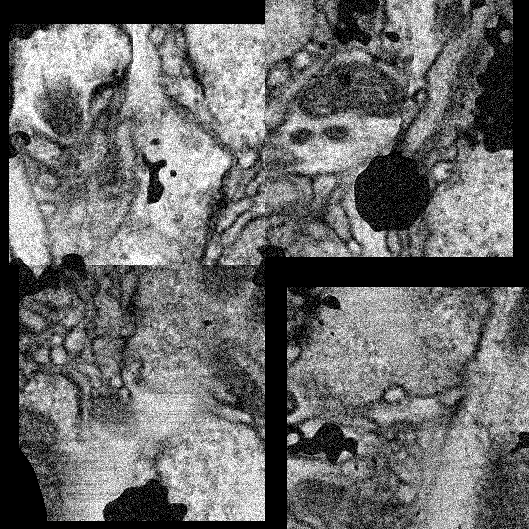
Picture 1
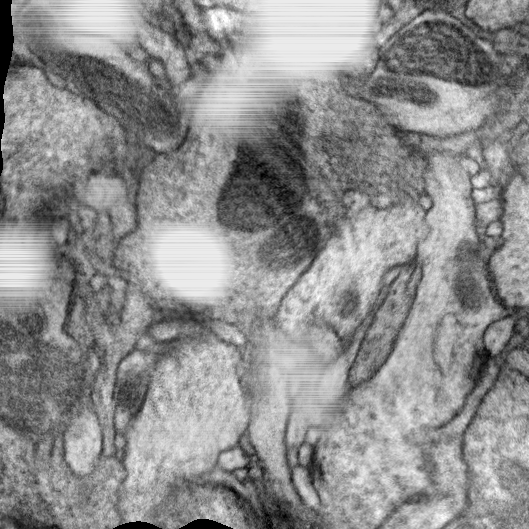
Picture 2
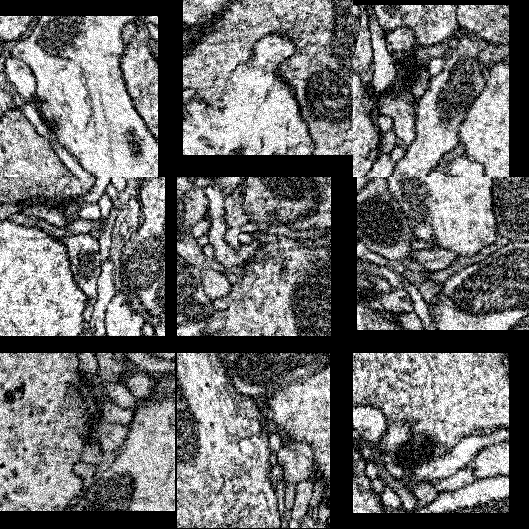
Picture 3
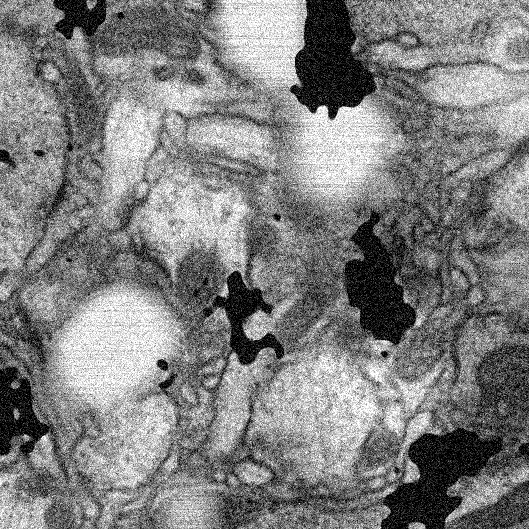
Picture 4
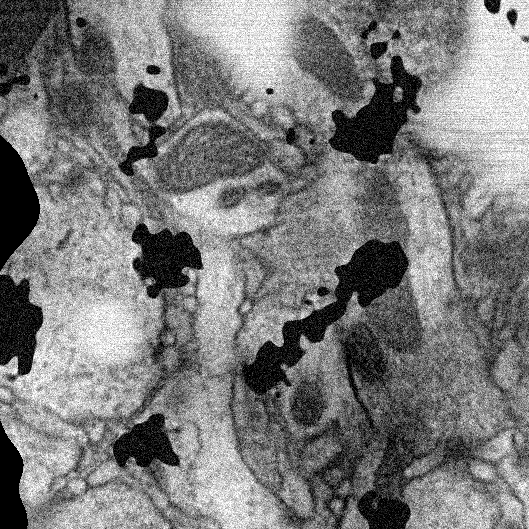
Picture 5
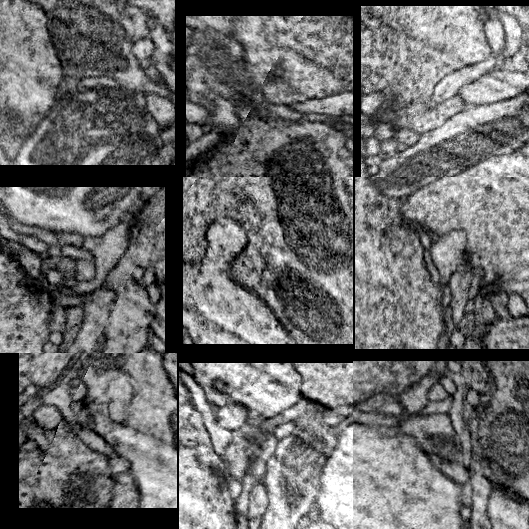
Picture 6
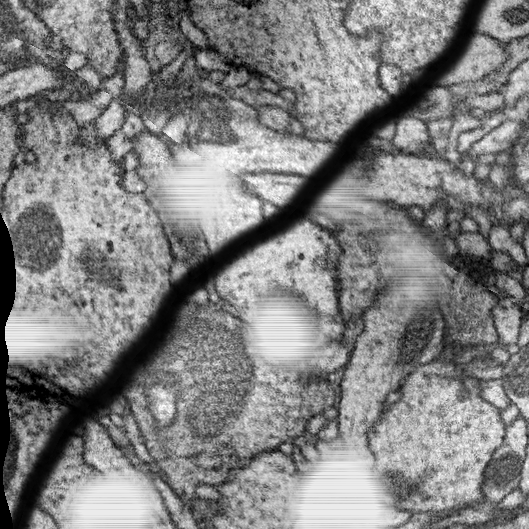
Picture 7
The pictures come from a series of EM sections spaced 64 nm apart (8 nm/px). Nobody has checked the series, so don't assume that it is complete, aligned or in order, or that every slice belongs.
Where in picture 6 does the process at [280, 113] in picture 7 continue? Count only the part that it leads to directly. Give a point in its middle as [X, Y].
[164, 111]

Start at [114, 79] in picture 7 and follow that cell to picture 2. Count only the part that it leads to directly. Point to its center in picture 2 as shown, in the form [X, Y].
[506, 40]

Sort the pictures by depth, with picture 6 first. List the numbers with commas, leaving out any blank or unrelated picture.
6, 3, 2, 5, 1, 4, 7

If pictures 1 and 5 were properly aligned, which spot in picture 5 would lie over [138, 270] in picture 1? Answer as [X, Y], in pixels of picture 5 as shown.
[472, 324]

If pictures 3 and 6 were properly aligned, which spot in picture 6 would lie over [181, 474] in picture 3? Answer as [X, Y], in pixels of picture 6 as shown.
[347, 287]

